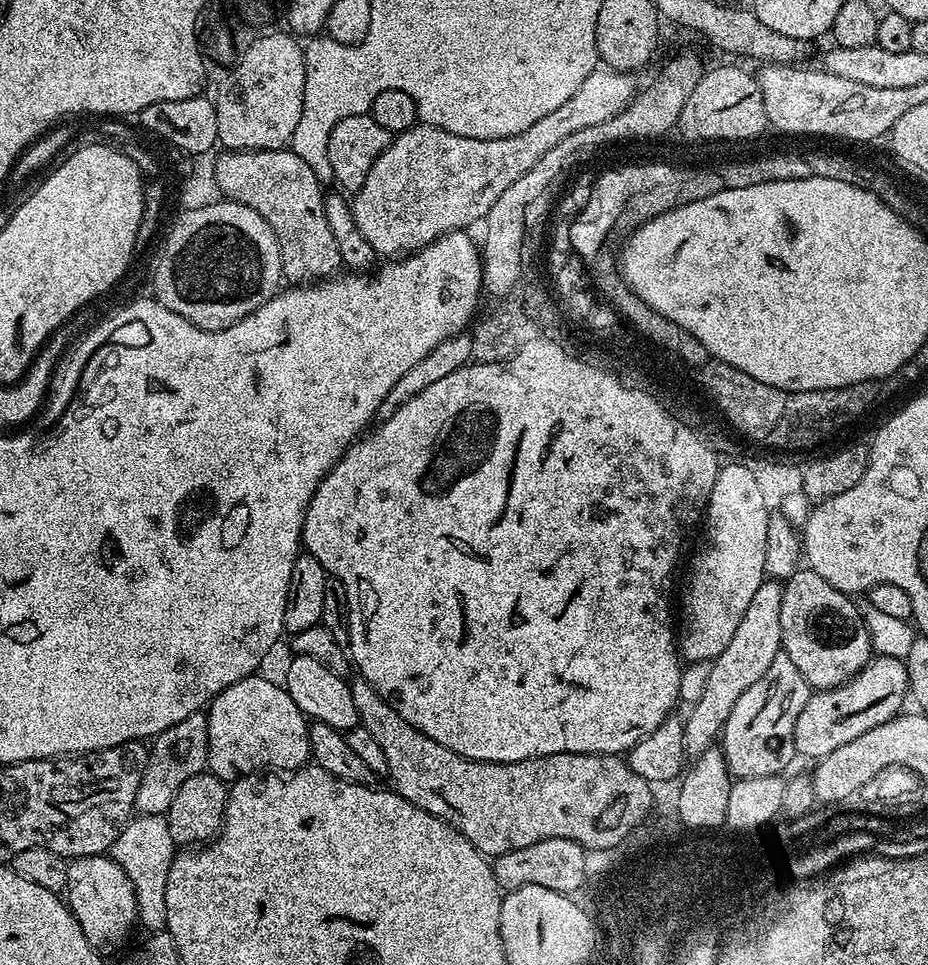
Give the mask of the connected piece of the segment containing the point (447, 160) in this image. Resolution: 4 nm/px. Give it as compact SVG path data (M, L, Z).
M598 66L588 75L586 82L582 82L582 86L578 86L578 90L574 90L574 94L570 94L570 98L566 98L562 106L558 106L558 110L550 110L546 118L538 118L534 126L510 138L466 138L422 123L407 128L371 164L366 181L353 195L352 214L360 232L381 257L399 258L425 248L447 232L468 230L471 229L471 224L479 225L487 217L490 206L494 206L494 202L502 198L502 190L514 186L514 182L518 182L518 178L522 178L522 174L533 168L547 152L554 150L558 142L578 132L585 132L587 128L597 129L628 107L634 95L632 79L627 72Z

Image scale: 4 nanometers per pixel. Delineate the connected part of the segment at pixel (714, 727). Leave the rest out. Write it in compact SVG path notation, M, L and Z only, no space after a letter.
M768 578L764 585L756 591L750 606L746 606L746 614L742 614L742 622L738 622L738 630L734 630L734 638L730 638L730 646L722 650L715 660L711 661L708 677L704 680L704 689L700 692L700 701L692 708L692 713L682 724L684 751L689 757L700 756L706 749L713 747L712 740L724 731L724 723L730 718L730 710L734 710L734 702L770 670L770 662L782 650L782 594L783 587L777 581Z

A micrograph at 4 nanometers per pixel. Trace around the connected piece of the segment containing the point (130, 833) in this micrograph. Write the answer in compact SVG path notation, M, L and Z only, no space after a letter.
M137 815L129 820L126 827L118 834L110 855L118 866L130 878L136 887L136 906L138 920L148 930L160 930L166 922L166 878L170 874L172 860L176 857L178 846L174 838L170 838L170 826L167 815Z

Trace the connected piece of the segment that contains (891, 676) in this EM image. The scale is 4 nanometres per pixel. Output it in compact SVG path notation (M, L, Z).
M876 656L868 661L857 676L839 688L816 690L809 695L798 722L794 725L794 746L797 757L809 756L812 762L830 755L838 746L854 742L868 730L890 722L905 711L904 699L910 696L908 665L905 661L889 656Z

